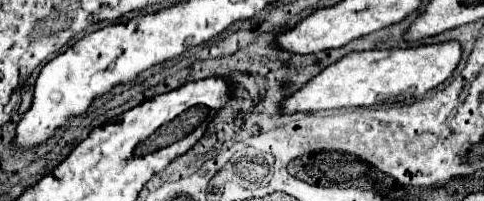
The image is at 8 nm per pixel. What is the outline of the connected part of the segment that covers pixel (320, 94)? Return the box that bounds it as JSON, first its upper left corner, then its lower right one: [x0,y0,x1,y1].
[283,40,463,112]

